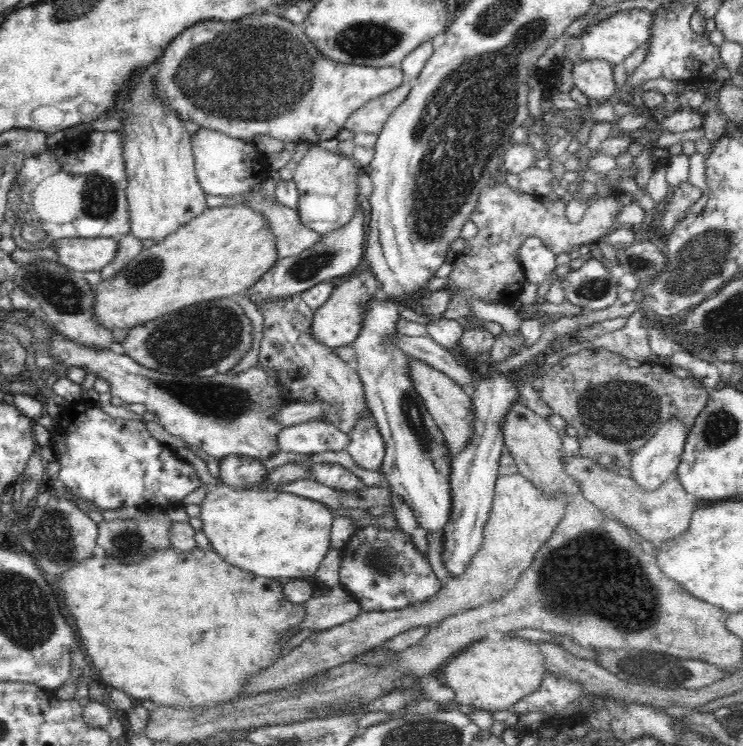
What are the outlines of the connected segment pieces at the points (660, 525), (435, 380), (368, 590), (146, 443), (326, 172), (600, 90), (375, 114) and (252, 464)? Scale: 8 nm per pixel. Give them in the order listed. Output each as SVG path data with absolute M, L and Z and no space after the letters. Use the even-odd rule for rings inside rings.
M563 457L564 471L576 479L582 493L607 515L609 521L618 521L628 528L638 538L647 540L656 546L664 541L682 534L688 530L696 497L686 492L676 472L672 473L666 482L657 489L642 489L632 477L614 474L602 469L594 460L585 457Z
M412 359L409 366L410 381L414 390L422 398L428 412L433 416L434 422L444 435L444 440L449 449L449 457L454 460L469 443L473 433L473 404L472 398L466 394L464 388L460 387L452 378L444 372L436 370L420 360Z
M373 524L357 528L340 556L339 584L354 596L364 612L407 609L416 602L425 602L442 588L426 553L418 551L410 535L399 526L390 530Z
M78 400L70 404L65 404L63 406L63 411L56 421L55 430L51 431L51 447L54 450L54 455L56 456L57 461L60 463L59 470L59 480L65 485L65 488L68 489L70 494L79 496L83 500L89 503L95 504L96 508L100 510L105 509L116 509L116 508L130 508L134 506L136 508L145 509L153 506L158 506L159 508L164 507L176 508L178 506L183 506L182 500L192 494L194 490L198 490L200 486L203 486L203 482L200 481L200 477L196 473L194 466L190 462L185 461L180 456L178 456L171 447L160 443L156 438L150 435L150 432L146 429L145 421L140 420L127 420L126 418L113 418L108 414L104 413L100 409L100 404L96 402L91 402L88 400Z
M312 144L301 161L297 163L293 174L300 193L296 210L302 224L321 235L348 224L358 208L358 172L360 169L360 165L352 157Z
M586 59L573 64L572 78L593 104L614 102L618 89L612 64L604 59Z
M410 78L406 79L398 88L370 100L348 118L344 128L353 133L366 132L379 135L388 118L406 100L413 83Z
M231 455L219 462L217 476L225 485L234 489L258 489L268 490L268 487L262 487L266 480L266 468L264 464L256 459L243 456Z

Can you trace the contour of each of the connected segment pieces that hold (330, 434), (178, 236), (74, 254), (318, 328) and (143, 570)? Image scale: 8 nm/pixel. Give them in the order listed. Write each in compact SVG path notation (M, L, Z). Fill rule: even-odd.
M316 420L282 428L278 443L280 451L314 455L346 450L350 437L332 423Z
M241 203L206 207L200 216L191 219L164 240L143 249L116 276L94 285L95 318L101 326L111 331L115 328L130 330L134 326L144 326L146 322L162 318L164 314L180 311L180 308L219 298L233 298L253 287L278 259L276 235L272 235L270 223L264 213Z
M68 237L56 240L54 244L58 264L83 273L101 271L114 260L118 249L118 238L80 238Z
M362 270L335 287L330 298L320 308L314 310L312 334L316 341L328 346L331 350L345 345L352 346L363 328L364 306L380 294L380 282L372 270L371 272Z
M172 547L160 549L138 564L126 564L124 560L114 558L114 556L104 556L104 558L92 556L92 558L78 562L72 570L64 572L58 578L58 590L62 592L64 604L76 622L77 638L80 638L79 642L82 642L84 646L83 653L96 678L110 684L112 689L123 690L128 696L134 696L138 700L151 700L156 706L164 705L182 709L213 707L228 701L235 701L244 695L241 694L241 690L252 675L257 675L258 671L268 668L282 656L281 650L288 640L284 640L281 636L293 626L300 624L306 616L304 605L292 604L286 600L283 588L284 581L244 572L241 568L228 564L214 549L199 547L190 552L177 551Z

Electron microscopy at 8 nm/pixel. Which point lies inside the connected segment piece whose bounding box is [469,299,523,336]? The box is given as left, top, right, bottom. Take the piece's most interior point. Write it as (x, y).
(495, 311)

